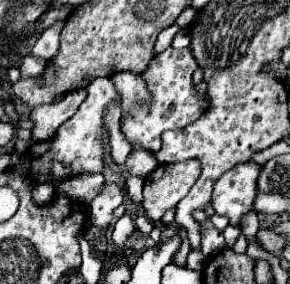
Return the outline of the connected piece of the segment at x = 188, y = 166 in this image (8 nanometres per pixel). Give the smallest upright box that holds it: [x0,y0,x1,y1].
[144,161,202,221]

